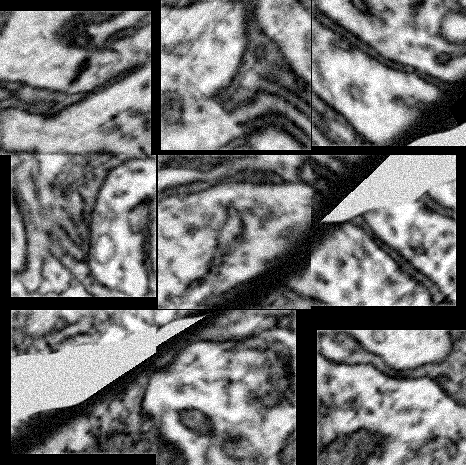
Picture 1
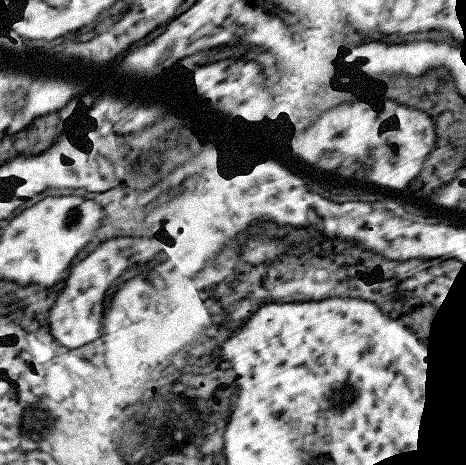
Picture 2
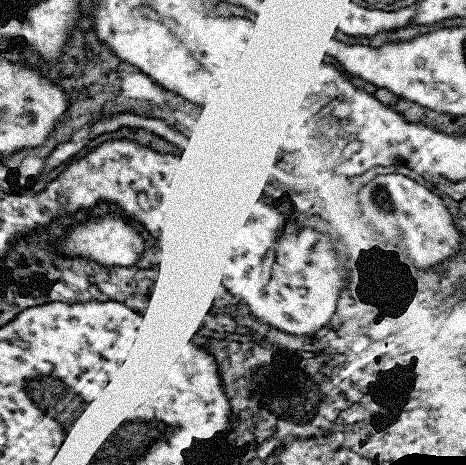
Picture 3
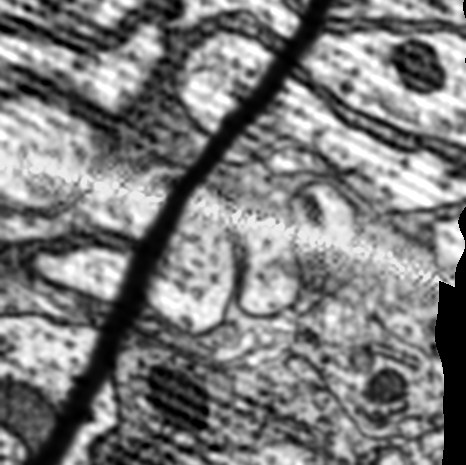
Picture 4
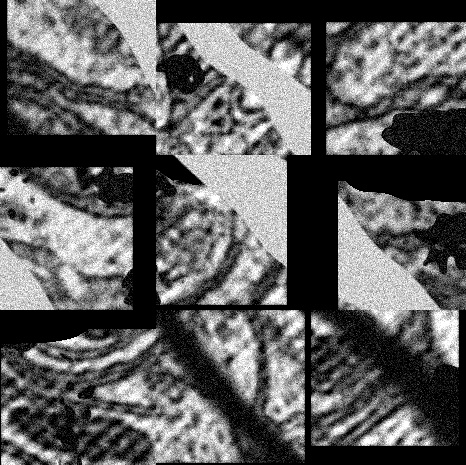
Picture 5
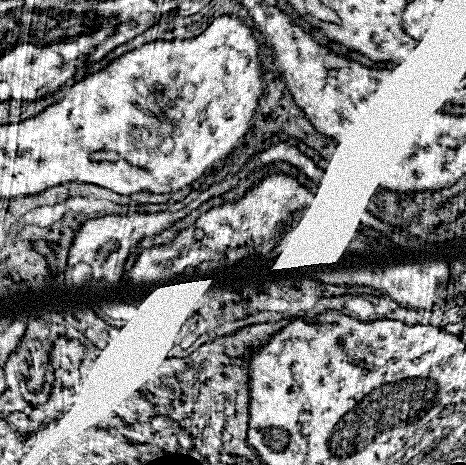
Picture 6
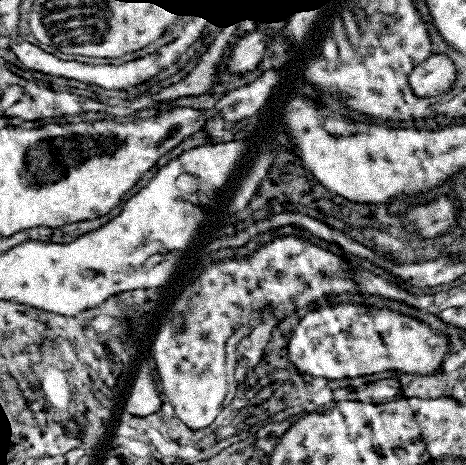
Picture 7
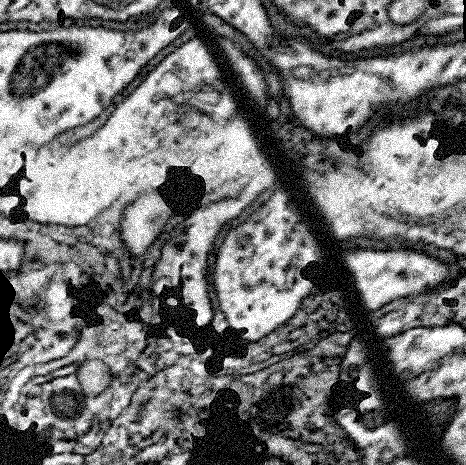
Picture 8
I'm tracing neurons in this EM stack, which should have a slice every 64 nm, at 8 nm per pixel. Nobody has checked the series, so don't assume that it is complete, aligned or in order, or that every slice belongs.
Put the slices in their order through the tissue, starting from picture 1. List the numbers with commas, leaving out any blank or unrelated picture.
1, 5, 6, 7, 8, 4, 3, 2

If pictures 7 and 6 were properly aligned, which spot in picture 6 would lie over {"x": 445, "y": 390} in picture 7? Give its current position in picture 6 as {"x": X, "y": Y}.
{"x": 432, "y": 317}

